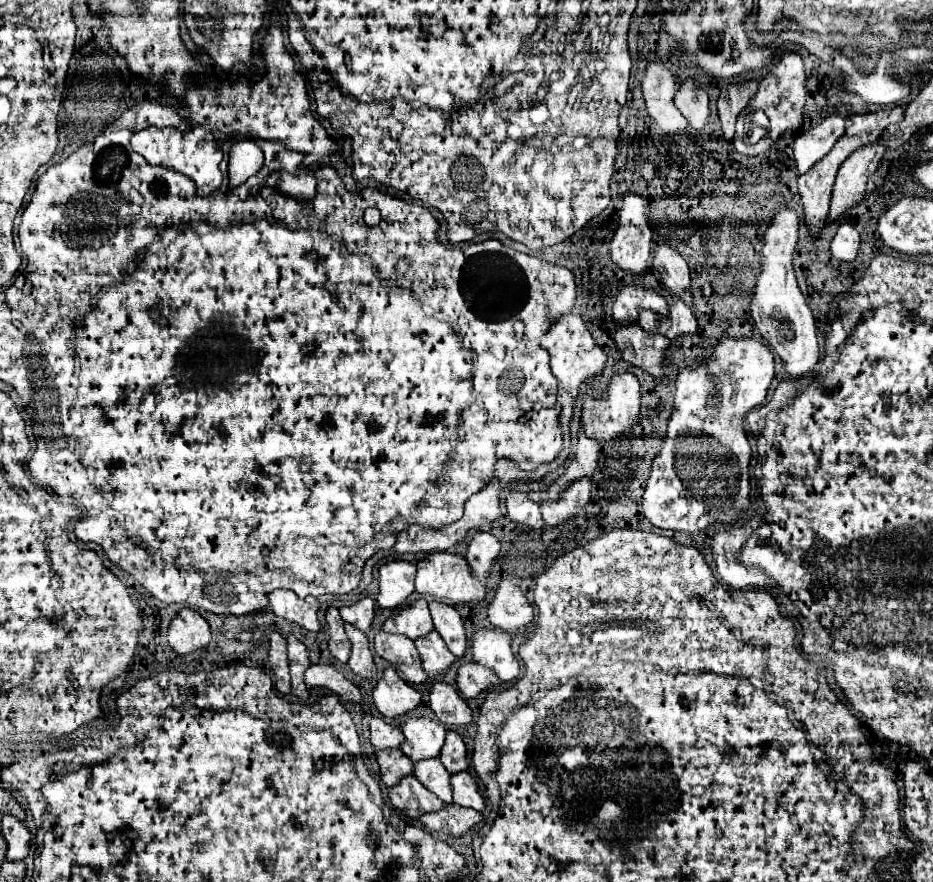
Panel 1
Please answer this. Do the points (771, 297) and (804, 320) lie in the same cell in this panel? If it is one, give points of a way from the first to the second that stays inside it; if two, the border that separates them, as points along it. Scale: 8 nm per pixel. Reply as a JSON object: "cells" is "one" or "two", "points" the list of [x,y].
{"cells":"one","points":[[788,307]]}

